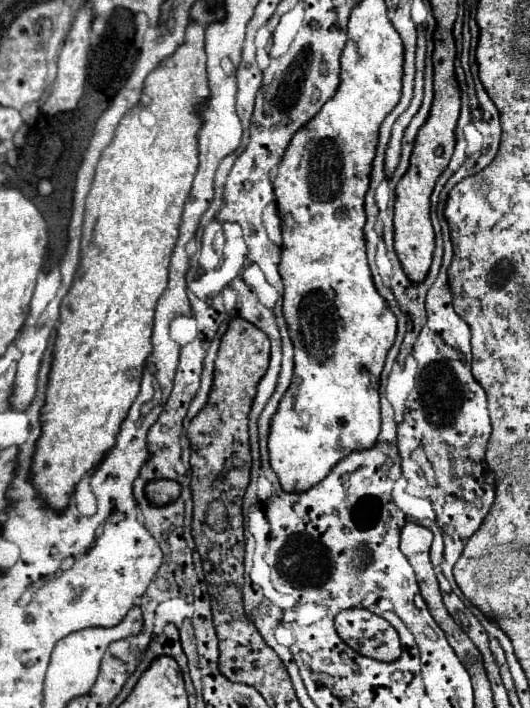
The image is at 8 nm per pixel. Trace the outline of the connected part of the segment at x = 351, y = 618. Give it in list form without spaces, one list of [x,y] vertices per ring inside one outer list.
[[[346,609],[336,615],[336,631],[356,653],[376,661],[396,661],[402,655],[396,629],[368,609]]]

